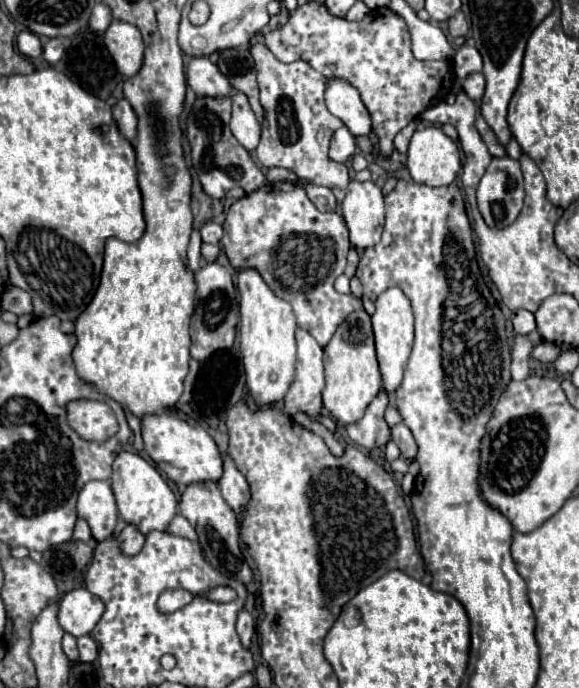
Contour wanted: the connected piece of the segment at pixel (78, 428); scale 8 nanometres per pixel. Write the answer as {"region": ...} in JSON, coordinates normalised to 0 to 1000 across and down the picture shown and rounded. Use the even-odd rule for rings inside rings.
{"region":[[[133,580],[116,586],[116,618],[147,641],[178,644],[206,626],[195,594],[181,583]]]}

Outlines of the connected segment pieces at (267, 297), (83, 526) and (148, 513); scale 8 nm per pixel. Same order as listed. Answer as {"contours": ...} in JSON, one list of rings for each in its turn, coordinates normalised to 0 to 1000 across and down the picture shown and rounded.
{"contours":[[[[437,391],[409,397],[409,417],[416,426],[413,507],[420,513],[423,563],[447,592],[482,586],[509,551],[509,455],[496,438],[478,435],[472,423],[458,417],[458,408]]],[[[133,754],[130,772],[126,772],[126,783],[130,786],[147,786],[147,789],[154,789],[161,783],[157,781],[157,769],[154,769],[154,763],[150,763],[147,754]]],[[[209,656],[202,661],[202,667],[195,670],[192,708],[195,708],[199,725],[202,725],[206,751],[216,760],[237,763],[247,775],[257,775],[264,769],[288,772],[295,754],[306,746],[306,725],[302,725],[302,717],[295,714],[295,708],[288,705],[288,699],[278,693],[278,688],[257,670],[250,670],[237,658]]]]}

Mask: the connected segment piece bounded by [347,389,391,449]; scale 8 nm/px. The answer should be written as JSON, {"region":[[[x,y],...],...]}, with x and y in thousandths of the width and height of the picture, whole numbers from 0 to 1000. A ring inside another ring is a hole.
{"region":[[[658,565],[648,580],[637,586],[630,603],[599,618],[599,632],[627,653],[648,653],[648,650],[661,650],[672,641],[672,621],[661,609],[668,592],[668,571]]]}

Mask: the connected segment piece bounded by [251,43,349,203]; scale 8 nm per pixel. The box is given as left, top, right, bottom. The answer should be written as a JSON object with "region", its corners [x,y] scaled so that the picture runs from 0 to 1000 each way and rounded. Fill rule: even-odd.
{"region":[[[440,63],[434,68],[434,80],[440,86],[451,153],[458,161],[458,173],[451,179],[451,205],[440,217],[447,237],[458,243],[503,246],[516,260],[568,272],[589,295],[599,278],[603,249],[592,237],[575,237],[565,219],[575,190],[582,190],[592,176],[572,167],[561,156],[561,112],[541,103],[541,97],[534,97],[527,89],[485,92],[454,63]]]}

